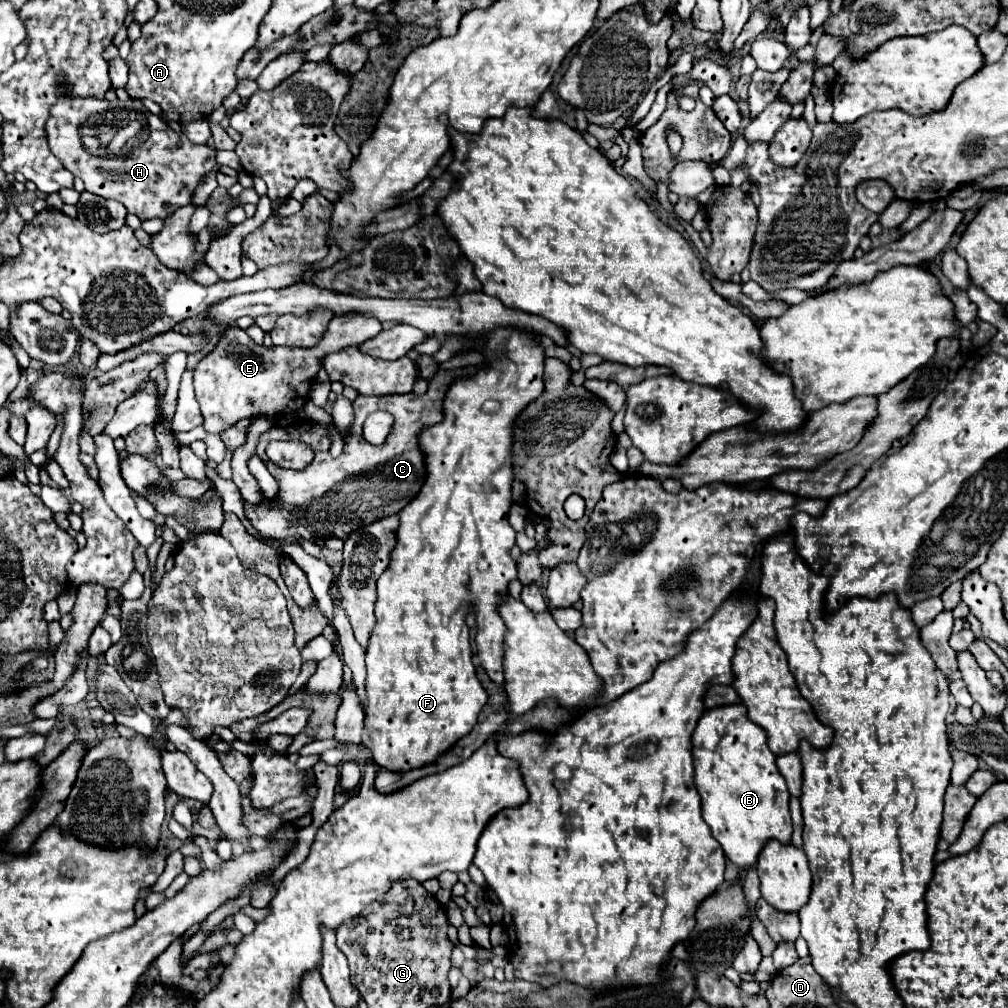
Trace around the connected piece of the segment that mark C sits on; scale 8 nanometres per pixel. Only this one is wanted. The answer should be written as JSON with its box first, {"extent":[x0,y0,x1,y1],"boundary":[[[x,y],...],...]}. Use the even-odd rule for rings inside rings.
{"extent":[243,367,477,545],"boundary":[[[477,367],[437,373],[431,379],[431,383],[435,385],[433,401],[415,393],[391,397],[359,395],[353,401],[355,421],[351,425],[351,433],[345,439],[341,457],[337,459],[329,455],[327,429],[315,421],[297,421],[289,427],[271,427],[269,433],[261,435],[257,455],[267,465],[269,473],[279,481],[279,493],[273,499],[263,499],[257,505],[243,501],[245,517],[259,531],[261,539],[279,545],[301,545],[303,541],[315,541],[317,537],[321,541],[325,541],[327,537],[347,539],[353,531],[367,527],[369,523],[375,523],[383,517],[399,513],[413,499],[413,495],[417,495],[421,483],[425,481],[425,463],[417,447],[419,429],[441,421],[441,397],[445,395],[445,385],[449,385],[459,375],[469,375],[473,371],[477,371]],[[373,411],[387,411],[395,417],[395,425],[383,445],[371,445],[363,439],[363,421]],[[293,435],[295,439],[307,443],[315,453],[315,459],[301,471],[279,469],[265,455],[265,447],[269,441],[293,439]]]}

